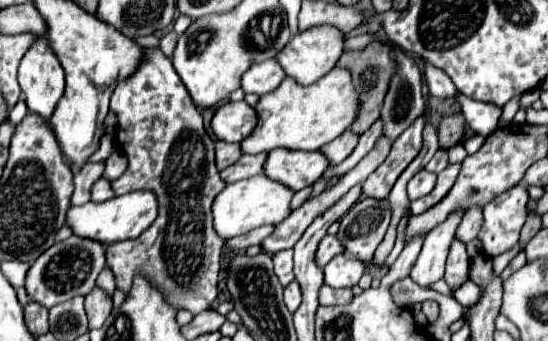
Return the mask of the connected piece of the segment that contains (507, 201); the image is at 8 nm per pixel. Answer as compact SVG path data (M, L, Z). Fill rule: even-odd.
M515 185L515 189L509 189L499 201L491 201L491 205L483 209L483 227L477 239L487 257L493 259L519 241L519 231L527 219L527 201L527 189Z

